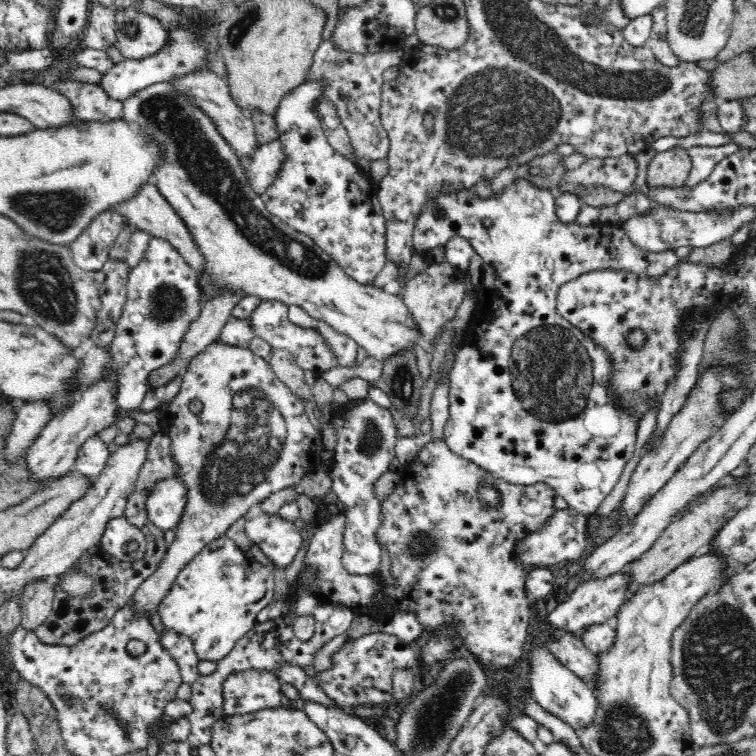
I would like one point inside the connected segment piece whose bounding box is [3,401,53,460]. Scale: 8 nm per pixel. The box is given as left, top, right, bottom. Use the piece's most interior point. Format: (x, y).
(31, 416)

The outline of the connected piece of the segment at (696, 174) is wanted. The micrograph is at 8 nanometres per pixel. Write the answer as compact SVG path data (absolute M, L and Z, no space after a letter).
M734 142L726 146L698 146L695 144L690 148L686 148L686 153L688 153L693 165L683 186L689 189L695 187L699 182L704 182L719 162L741 148L742 146Z

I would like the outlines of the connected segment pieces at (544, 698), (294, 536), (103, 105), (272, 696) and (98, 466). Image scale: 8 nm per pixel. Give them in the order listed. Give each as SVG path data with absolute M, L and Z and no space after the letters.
M536 647L530 651L529 674L532 685L531 696L539 706L551 716L556 716L576 732L583 731L594 724L596 712L600 708L596 692L580 677L568 670L546 647Z
M262 513L251 520L246 519L245 534L252 546L259 546L276 569L290 566L302 548L298 527L279 515Z
M60 81L52 84L50 89L62 93L70 101L74 120L108 122L123 118L123 102L110 99L98 84Z
M267 670L230 672L223 689L223 715L248 715L264 708L289 707L291 700L280 692L279 680Z
M97 434L90 436L78 451L74 462L73 472L87 476L92 481L102 474L111 452Z

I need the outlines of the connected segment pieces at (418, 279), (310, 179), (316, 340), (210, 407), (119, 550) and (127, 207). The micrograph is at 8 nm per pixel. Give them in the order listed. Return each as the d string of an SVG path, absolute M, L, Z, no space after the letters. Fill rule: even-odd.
M428 262L426 269L418 272L413 278L401 286L400 297L410 309L412 318L416 321L422 339L432 343L443 324L448 324L456 314L467 293L466 287L461 285L465 271L450 265L448 262Z
M302 83L280 100L274 118L278 140L282 143L284 162L276 180L261 194L271 215L290 226L295 232L308 236L323 252L329 254L344 272L359 284L370 284L388 264L386 258L386 220L378 201L377 185L358 165L336 152L328 142L321 120L316 115L316 100L322 98L318 83Z
M261 299L261 305L249 316L256 335L276 350L290 352L303 370L313 370L317 376L339 366L337 358L322 334L312 328L296 326L289 319L289 306L280 301Z
M215 341L192 358L182 377L180 392L160 410L159 422L163 432L171 439L171 453L179 468L177 473L180 480L188 489L188 500L175 532L175 540L169 545L162 564L135 590L130 600L139 612L147 610L151 613L156 610L182 568L206 544L224 536L226 530L254 504L259 504L268 495L280 490L296 488L307 474L319 469L321 453L324 451L322 435L310 423L302 399L280 381L268 361L249 349L223 346ZM192 400L200 400L204 405L197 416L188 409Z
M124 517L113 518L106 525L100 548L108 555L127 563L144 558L146 535Z
M146 183L142 186L140 192L135 197L132 197L132 200L116 205L113 211L126 217L129 224L137 230L148 232L153 237L166 240L173 248L176 248L179 254L182 255L183 260L187 262L188 267L197 273L199 280L202 280L202 276L206 276L206 268L208 268L206 267L206 259L200 253L200 249L198 249L198 245L196 245L190 229L186 227L186 223L174 211L172 205L164 199L156 184Z

